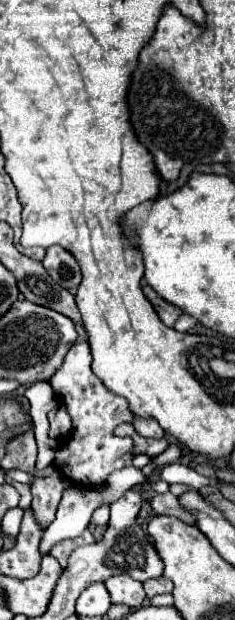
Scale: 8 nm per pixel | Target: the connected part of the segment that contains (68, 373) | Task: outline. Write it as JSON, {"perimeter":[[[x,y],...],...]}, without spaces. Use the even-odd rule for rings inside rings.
{"perimeter":[[[87,341],[75,343],[65,355],[63,365],[51,377],[51,387],[57,399],[67,407],[73,423],[73,435],[61,445],[55,455],[53,467],[61,469],[67,479],[81,487],[103,487],[107,477],[123,467],[133,465],[133,439],[117,437],[113,431],[119,423],[131,421],[133,415],[123,397],[115,397],[91,371],[91,349]]]}

